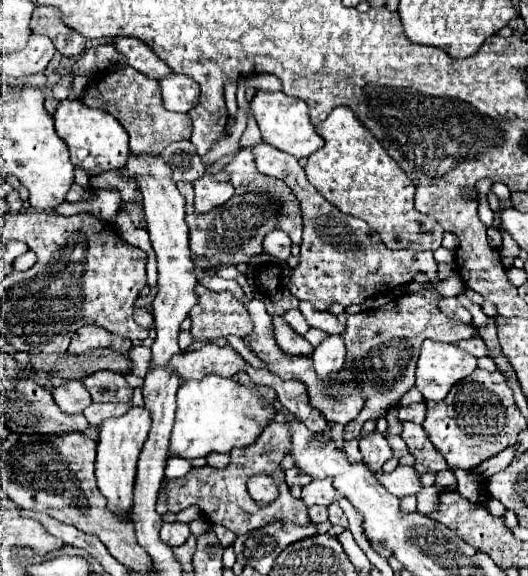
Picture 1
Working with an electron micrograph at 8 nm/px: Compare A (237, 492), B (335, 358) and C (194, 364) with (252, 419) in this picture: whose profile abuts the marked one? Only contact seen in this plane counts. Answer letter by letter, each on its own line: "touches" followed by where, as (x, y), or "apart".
A: touches (254, 442)
B: apart
C: touches (205, 376)

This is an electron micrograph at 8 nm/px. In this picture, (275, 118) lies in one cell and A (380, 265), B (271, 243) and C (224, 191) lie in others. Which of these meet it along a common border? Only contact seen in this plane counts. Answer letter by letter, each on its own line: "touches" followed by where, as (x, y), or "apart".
A: touches (280, 150)
B: apart
C: apart

